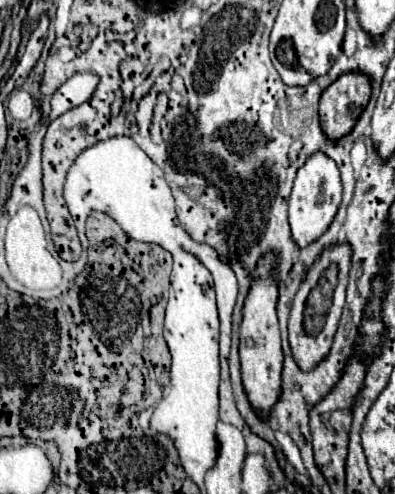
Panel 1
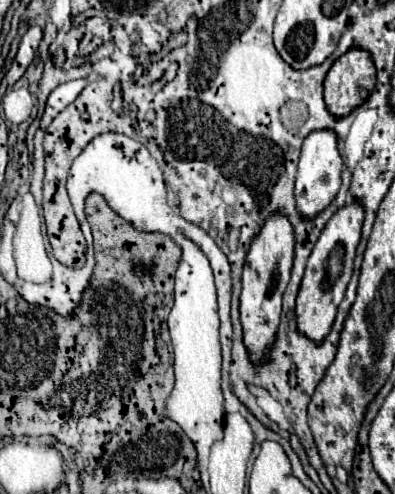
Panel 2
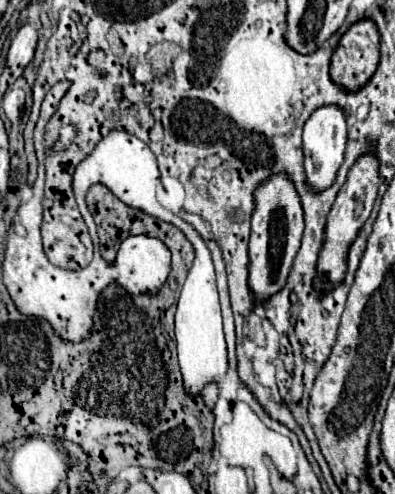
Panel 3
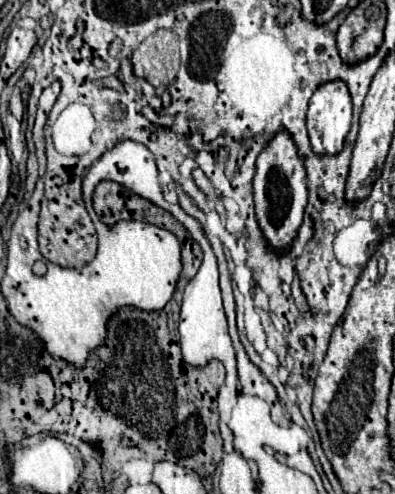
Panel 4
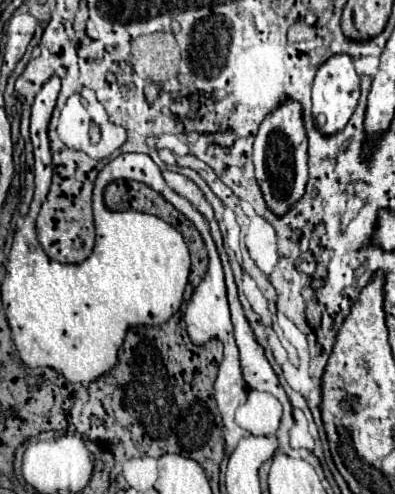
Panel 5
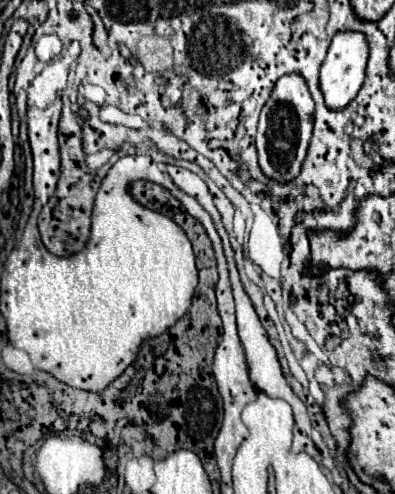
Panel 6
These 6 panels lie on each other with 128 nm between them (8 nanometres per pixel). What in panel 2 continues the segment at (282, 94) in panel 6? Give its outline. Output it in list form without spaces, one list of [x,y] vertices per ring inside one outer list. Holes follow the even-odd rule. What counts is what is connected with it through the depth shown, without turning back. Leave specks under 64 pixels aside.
[[[272,214],[254,236],[242,274],[242,294],[240,294],[240,320],[244,326],[244,342],[250,352],[252,362],[262,362],[266,348],[274,342],[276,328],[280,324],[282,294],[290,280],[292,260],[294,260],[296,236],[294,228],[284,214]]]

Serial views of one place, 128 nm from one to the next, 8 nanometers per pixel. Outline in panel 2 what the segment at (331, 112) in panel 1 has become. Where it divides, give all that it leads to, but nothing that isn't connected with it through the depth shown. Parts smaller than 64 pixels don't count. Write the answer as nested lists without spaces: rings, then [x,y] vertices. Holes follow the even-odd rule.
[[[350,48],[344,56],[340,56],[332,68],[328,70],[328,76],[324,80],[324,100],[328,104],[328,110],[334,116],[346,116],[352,108],[360,106],[372,92],[376,84],[376,66],[372,64],[372,56],[364,52],[364,48]]]

